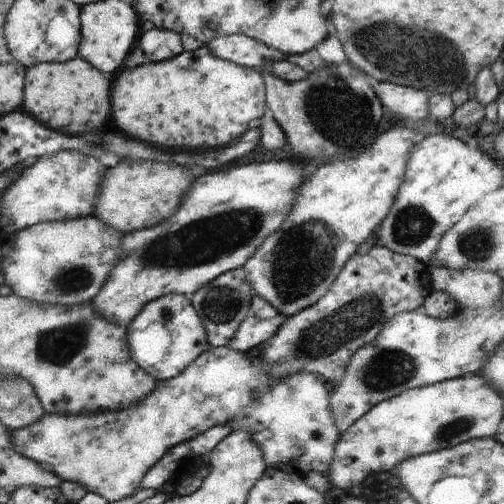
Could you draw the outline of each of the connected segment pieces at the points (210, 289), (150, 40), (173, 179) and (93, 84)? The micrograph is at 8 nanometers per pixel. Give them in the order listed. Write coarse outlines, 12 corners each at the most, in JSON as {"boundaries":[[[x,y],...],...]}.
{"boundaries":[[[238,268],[191,297],[210,347],[231,346],[255,296]],[[165,29],[142,31],[147,63],[183,52],[181,36]],[[121,159],[94,216],[123,235],[178,209],[194,179],[168,162]],[[82,57],[27,70],[24,111],[64,135],[110,116],[110,80]]]}

